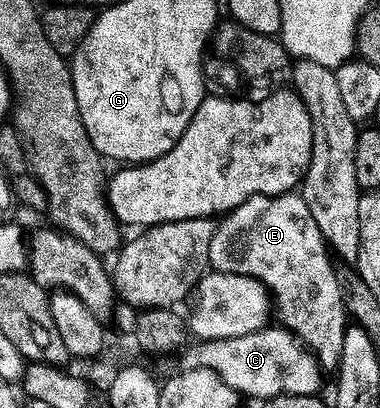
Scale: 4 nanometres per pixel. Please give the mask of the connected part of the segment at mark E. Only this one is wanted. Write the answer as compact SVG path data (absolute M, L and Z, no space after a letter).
M302 193L255 194L245 200L216 225L210 256L210 265L218 273L258 278L272 291L283 290L279 298L283 301L283 314L288 322L286 325L291 328L295 328L295 325L303 326L302 341L317 352L324 363L334 363L343 353L343 334L349 325L343 287L339 285L336 263L331 263L332 255L327 241L323 239L321 228L317 228L317 220L313 220L313 212L309 212L309 204Z

